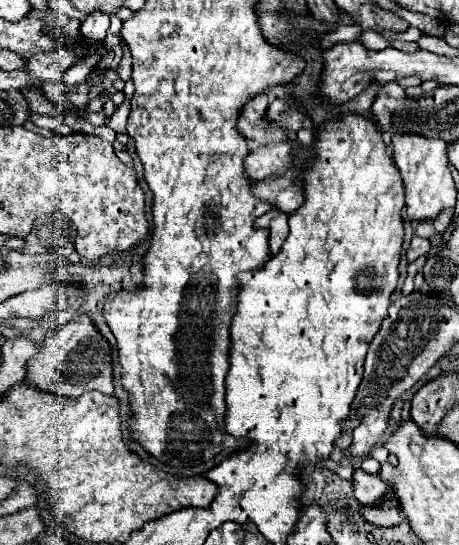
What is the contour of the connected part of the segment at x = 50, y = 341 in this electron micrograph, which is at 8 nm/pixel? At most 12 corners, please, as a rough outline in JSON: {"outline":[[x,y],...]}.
{"outline":[[80,316],[26,364],[36,390],[112,394],[110,344]]}

